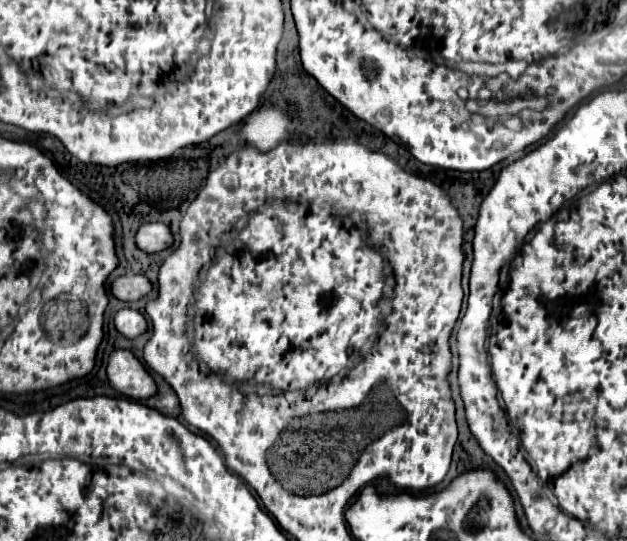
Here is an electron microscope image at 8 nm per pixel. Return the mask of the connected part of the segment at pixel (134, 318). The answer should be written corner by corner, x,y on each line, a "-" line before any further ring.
122,308
116,312
114,316
114,326
120,334
124,334
126,338
136,338
142,332
146,332
146,318
132,308

